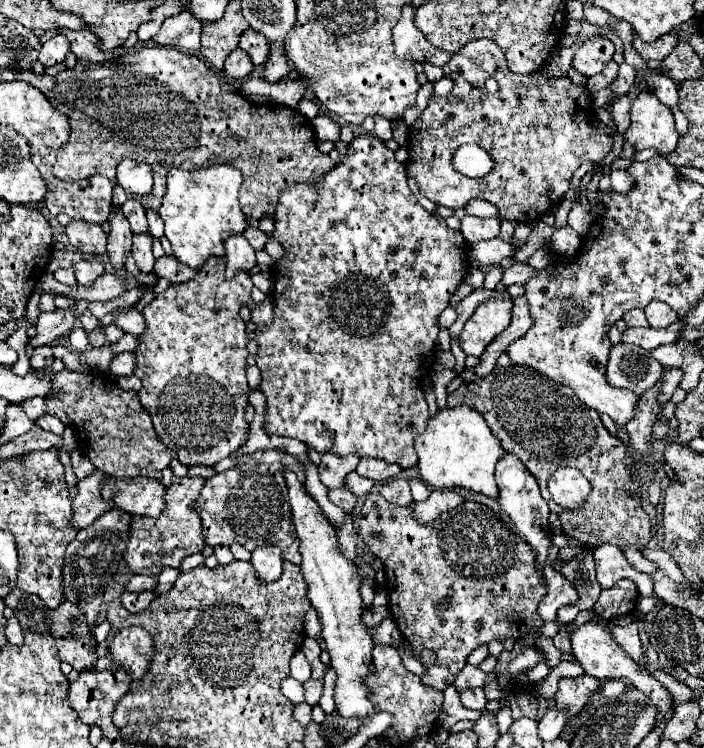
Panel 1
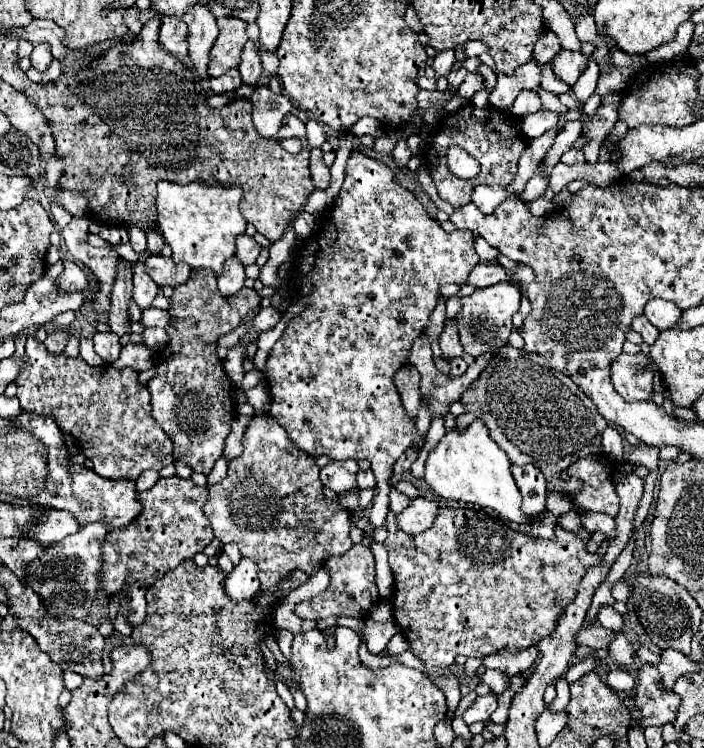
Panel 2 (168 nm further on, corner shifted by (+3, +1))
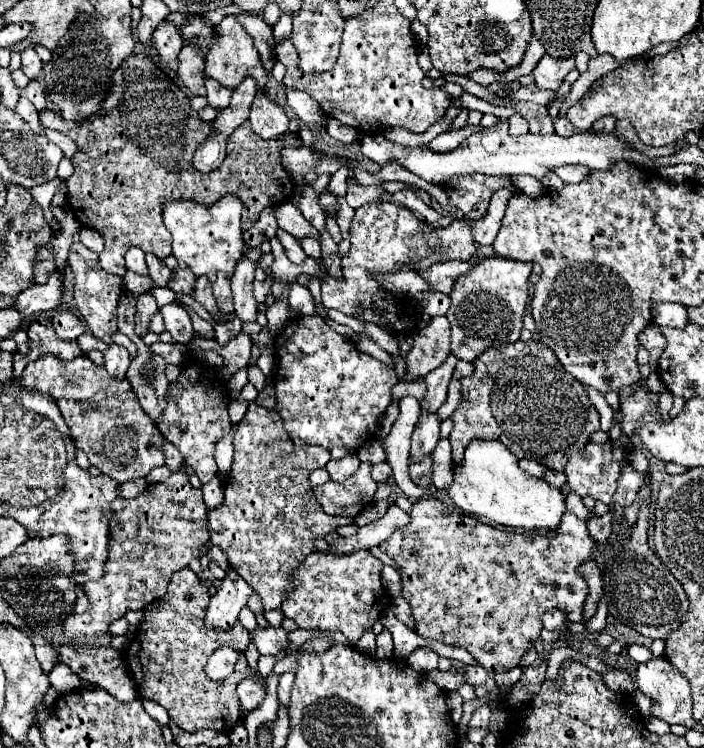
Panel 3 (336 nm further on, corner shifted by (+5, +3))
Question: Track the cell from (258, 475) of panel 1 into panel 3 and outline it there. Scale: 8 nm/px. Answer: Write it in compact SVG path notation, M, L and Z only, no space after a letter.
M249 403L233 437L233 447L233 469L225 485L223 505L209 511L209 535L211 543L227 553L231 567L263 599L263 611L267 611L283 603L287 589L291 589L291 573L315 551L313 541L355 519L327 517L319 509L309 475L325 467L331 455L325 447L295 447L277 411Z

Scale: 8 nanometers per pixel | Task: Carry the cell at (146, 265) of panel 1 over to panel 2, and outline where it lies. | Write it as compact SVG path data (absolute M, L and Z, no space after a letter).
M133 261L133 285L135 285L135 291L133 291L133 299L135 303L141 307L141 309L147 309L151 307L151 301L155 299L159 287L157 283L153 283L153 279L147 275L145 271L145 263L143 261Z

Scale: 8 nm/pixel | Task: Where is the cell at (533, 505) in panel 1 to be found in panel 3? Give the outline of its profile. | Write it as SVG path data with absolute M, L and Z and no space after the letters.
M519 459L519 467L521 467L523 471L527 471L527 473L535 475L535 477L543 477L543 471L545 471L543 465L539 465L539 463L535 463L535 461L529 461L529 459Z

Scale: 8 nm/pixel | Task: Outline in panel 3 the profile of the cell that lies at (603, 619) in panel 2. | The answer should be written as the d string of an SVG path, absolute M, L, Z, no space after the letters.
M433 497L419 499L413 505L409 525L379 545L383 553L393 557L401 571L403 597L411 605L417 633L421 637L469 651L473 659L493 675L519 665L519 659L531 647L531 641L541 633L541 615L547 609L561 609L571 621L583 623L581 613L583 597L587 597L587 585L583 585L583 577L577 575L577 567L579 563L591 559L593 547L595 543L585 521L573 513L565 513L563 525L557 533L525 535L485 525L463 513L459 507Z

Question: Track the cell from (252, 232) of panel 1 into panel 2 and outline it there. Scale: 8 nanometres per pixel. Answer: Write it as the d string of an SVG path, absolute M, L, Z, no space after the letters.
M243 233L243 235L237 237L237 257L241 259L243 265L255 263L259 253L261 253L261 245L251 235Z

